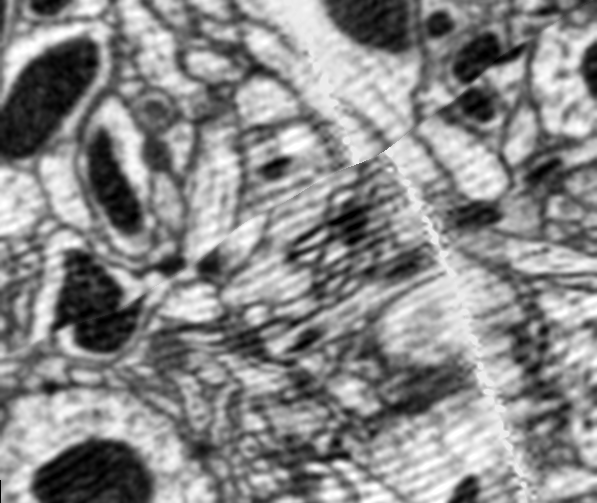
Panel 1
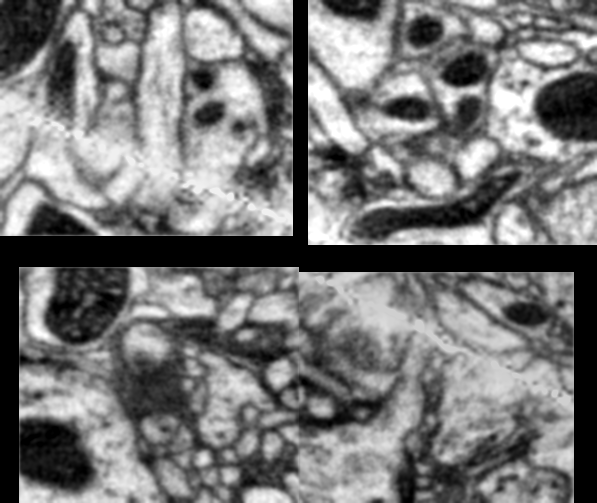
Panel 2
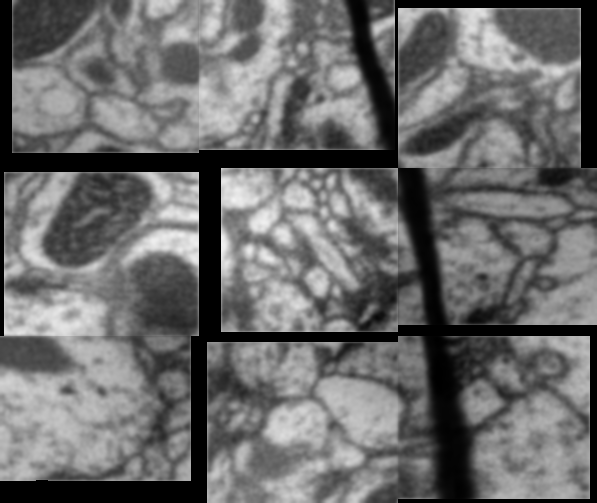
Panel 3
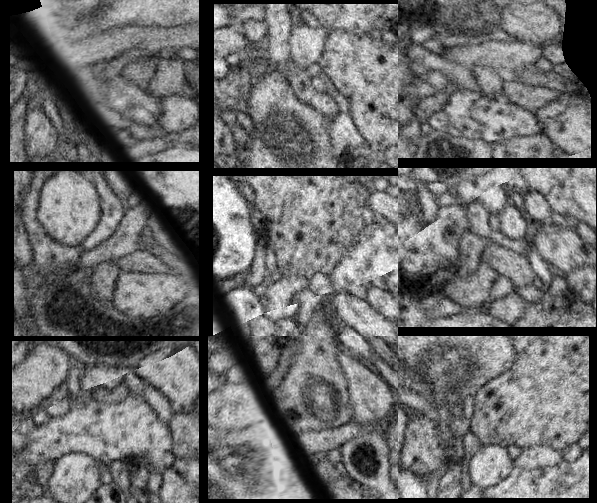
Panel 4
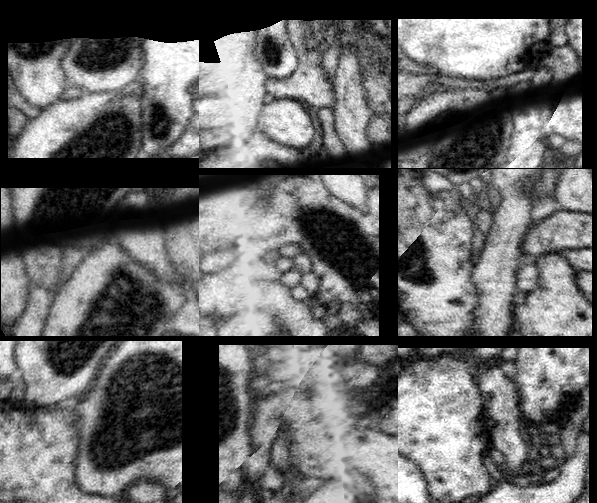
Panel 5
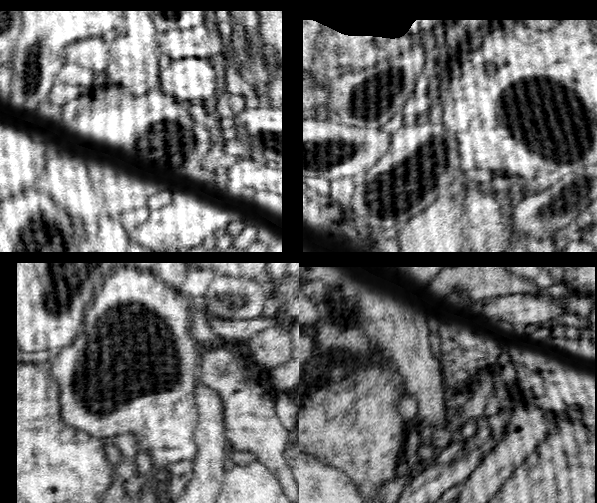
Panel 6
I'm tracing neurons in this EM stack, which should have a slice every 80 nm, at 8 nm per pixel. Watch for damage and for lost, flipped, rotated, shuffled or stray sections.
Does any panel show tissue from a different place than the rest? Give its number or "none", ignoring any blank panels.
4

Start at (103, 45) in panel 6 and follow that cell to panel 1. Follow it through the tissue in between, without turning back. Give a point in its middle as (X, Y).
(210, 65)

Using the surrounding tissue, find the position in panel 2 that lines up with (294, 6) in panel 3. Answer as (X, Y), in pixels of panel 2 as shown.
(251, 87)

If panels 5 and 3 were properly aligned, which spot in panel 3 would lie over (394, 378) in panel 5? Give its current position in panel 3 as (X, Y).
(367, 321)

